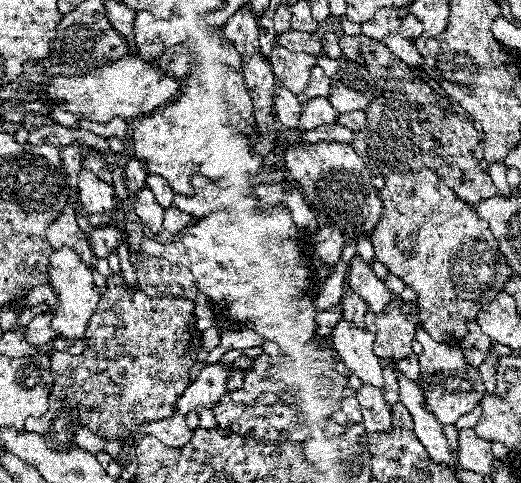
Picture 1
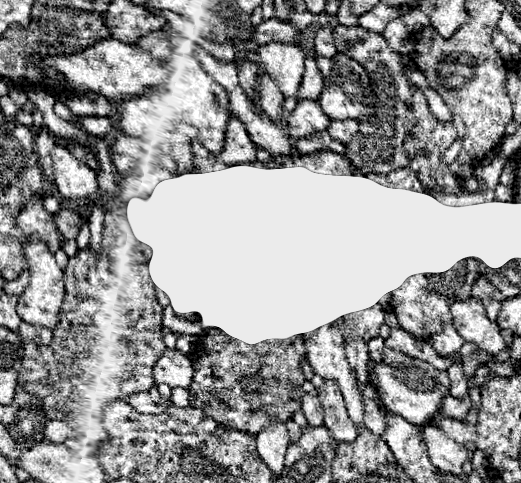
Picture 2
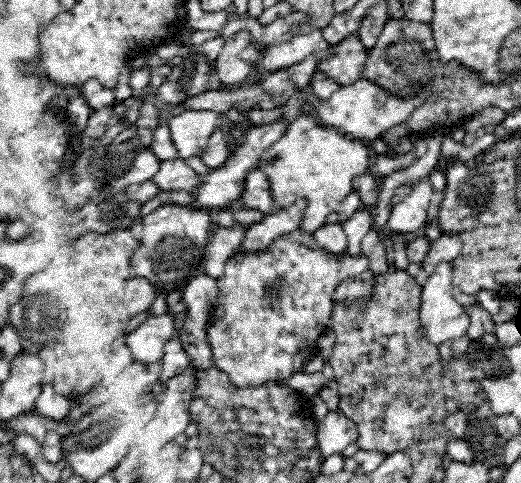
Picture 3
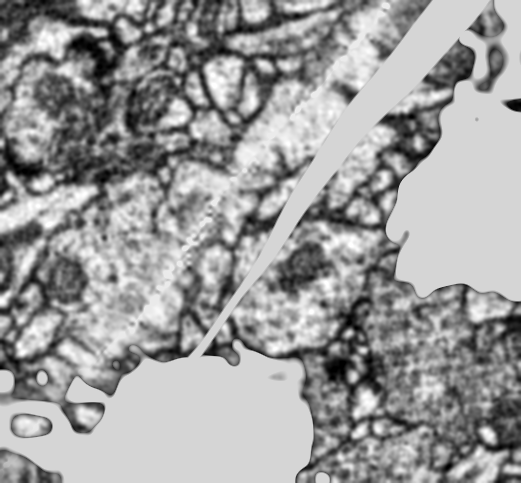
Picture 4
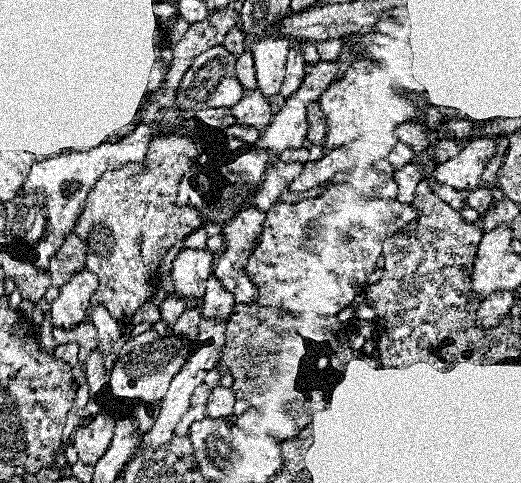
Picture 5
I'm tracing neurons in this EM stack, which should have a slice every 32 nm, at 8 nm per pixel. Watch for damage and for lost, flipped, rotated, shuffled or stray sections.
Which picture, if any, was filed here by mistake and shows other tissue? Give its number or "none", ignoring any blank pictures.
none

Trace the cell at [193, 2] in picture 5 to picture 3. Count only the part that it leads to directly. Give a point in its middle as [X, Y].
[97, 96]

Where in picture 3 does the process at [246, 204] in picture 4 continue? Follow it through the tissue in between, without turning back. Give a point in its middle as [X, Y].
[226, 239]

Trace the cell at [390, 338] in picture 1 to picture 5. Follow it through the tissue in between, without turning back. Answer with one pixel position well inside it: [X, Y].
[172, 307]

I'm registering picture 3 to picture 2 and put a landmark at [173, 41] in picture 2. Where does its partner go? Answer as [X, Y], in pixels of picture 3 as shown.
[313, 83]

